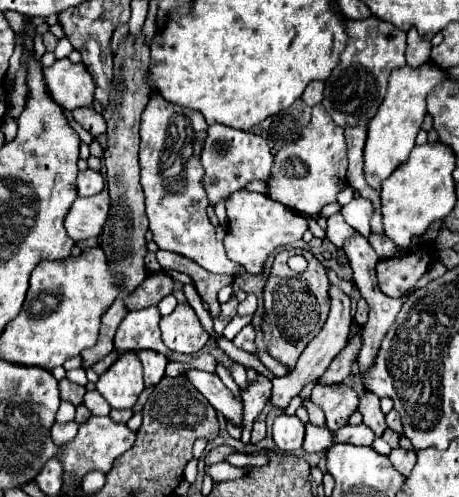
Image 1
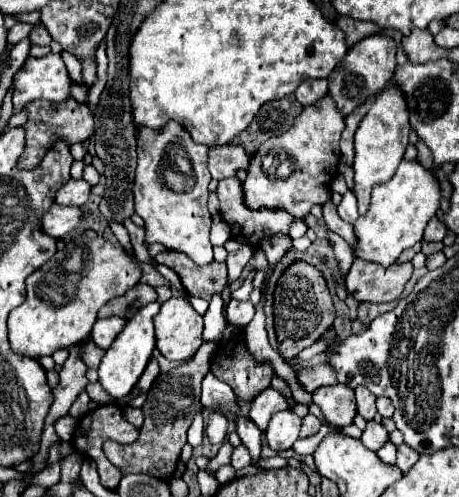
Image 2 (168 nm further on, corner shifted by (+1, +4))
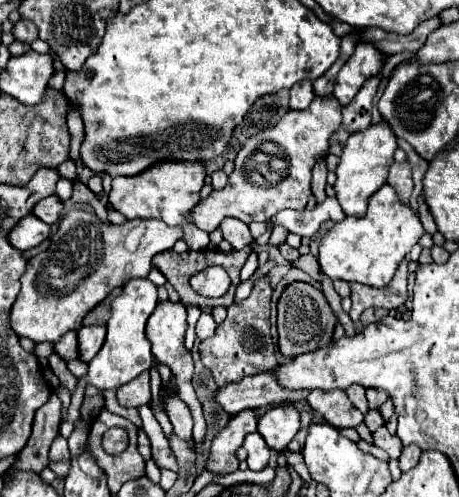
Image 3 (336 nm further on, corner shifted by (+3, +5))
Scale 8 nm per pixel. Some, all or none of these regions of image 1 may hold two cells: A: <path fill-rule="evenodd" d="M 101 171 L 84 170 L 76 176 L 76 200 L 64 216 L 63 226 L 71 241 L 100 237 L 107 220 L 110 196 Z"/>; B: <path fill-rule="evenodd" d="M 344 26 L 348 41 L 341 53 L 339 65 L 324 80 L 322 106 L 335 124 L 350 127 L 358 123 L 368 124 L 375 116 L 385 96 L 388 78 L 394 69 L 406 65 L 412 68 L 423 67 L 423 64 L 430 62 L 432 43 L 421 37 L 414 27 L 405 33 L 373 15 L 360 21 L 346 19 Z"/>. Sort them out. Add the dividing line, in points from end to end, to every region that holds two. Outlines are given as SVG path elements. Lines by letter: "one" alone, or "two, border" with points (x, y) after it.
A: two, border (105, 189), (93, 196), (76, 197)
B: two, border (406, 33), (404, 53), (406, 64)

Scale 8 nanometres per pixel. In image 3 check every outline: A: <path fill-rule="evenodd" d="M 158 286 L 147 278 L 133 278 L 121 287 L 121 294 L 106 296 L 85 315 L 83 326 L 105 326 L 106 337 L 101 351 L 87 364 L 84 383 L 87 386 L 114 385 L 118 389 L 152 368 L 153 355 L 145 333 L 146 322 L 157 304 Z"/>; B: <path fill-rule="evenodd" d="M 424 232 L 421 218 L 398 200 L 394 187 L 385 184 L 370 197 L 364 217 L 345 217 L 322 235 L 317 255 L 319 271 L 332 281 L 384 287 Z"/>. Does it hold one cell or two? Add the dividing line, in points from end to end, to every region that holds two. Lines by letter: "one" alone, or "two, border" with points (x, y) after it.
A: two, border (113, 297), (109, 303), (109, 317), (105, 322), (105, 326)
B: one

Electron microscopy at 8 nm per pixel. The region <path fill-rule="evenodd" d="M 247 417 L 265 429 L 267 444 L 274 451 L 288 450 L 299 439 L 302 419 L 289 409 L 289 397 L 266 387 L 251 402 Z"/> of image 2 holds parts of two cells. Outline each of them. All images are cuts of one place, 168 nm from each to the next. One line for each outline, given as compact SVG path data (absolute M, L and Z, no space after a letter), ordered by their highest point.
M266 387L251 403L247 417L261 430L267 428L274 413L289 409L289 397L274 387Z
M291 409L274 413L265 434L267 444L274 451L288 450L299 439L302 419Z

